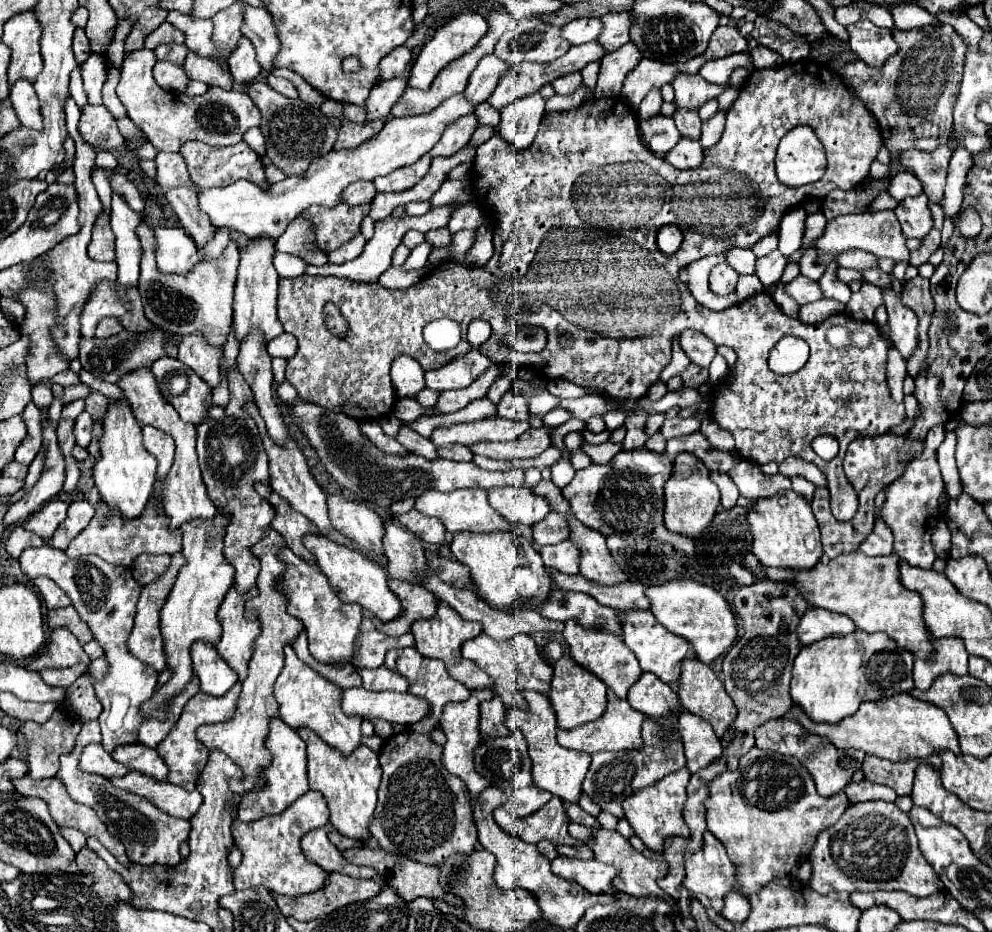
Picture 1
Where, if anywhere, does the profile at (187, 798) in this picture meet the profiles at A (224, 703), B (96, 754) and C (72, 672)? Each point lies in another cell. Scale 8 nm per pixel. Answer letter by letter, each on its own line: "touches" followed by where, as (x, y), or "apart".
A: touches (180, 786)
B: touches (120, 776)
C: apart

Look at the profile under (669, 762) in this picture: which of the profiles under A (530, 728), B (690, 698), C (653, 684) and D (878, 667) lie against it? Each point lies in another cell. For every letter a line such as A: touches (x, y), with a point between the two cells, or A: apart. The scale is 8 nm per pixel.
A: touches (585, 774)
B: apart
C: touches (651, 716)
D: apart

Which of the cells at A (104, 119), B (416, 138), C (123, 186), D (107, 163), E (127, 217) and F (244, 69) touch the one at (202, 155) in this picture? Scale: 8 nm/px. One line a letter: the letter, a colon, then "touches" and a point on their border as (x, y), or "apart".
A: apart
B: touches (238, 180)
C: apart
D: apart
E: apart
F: apart

